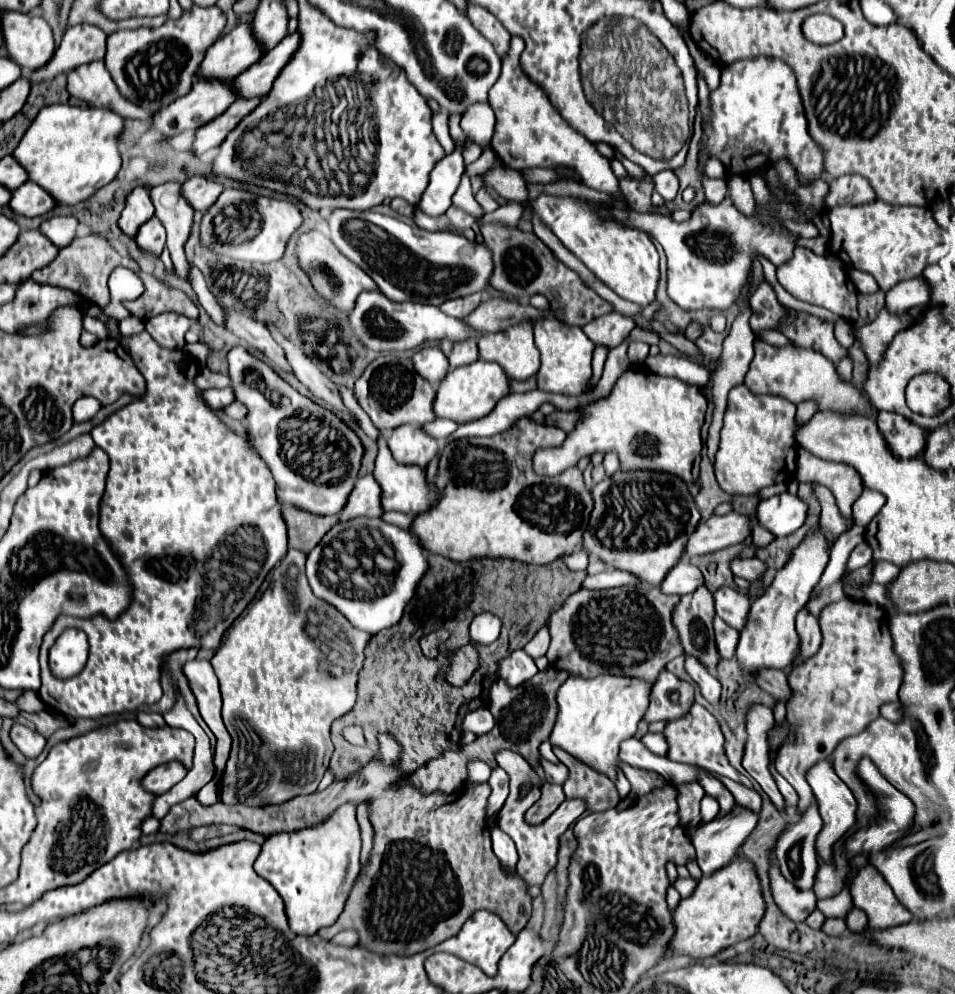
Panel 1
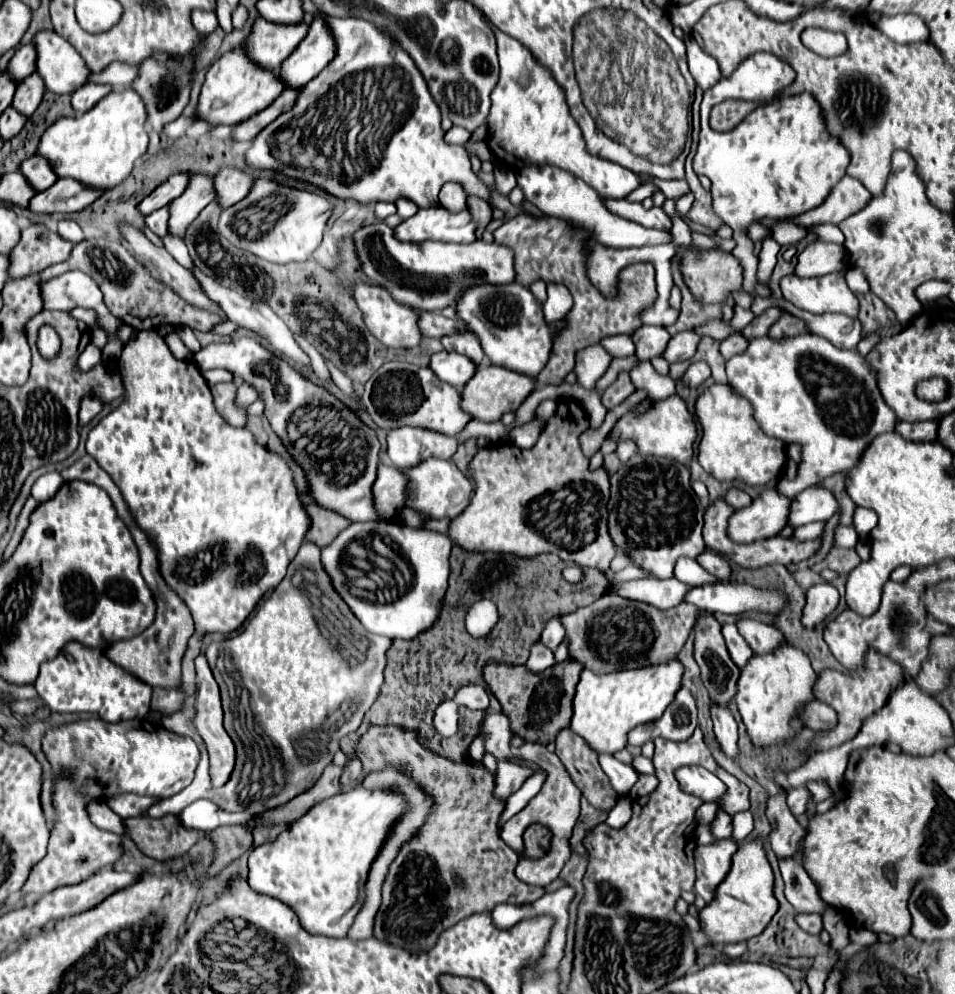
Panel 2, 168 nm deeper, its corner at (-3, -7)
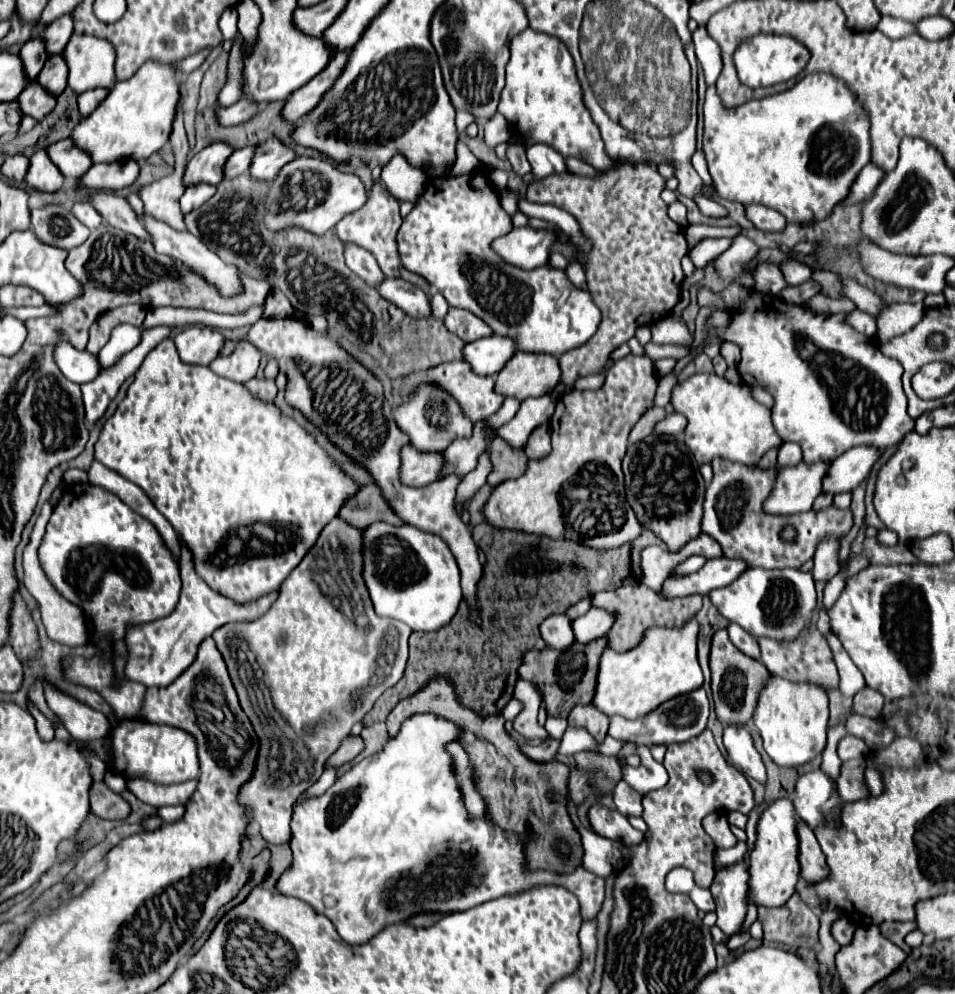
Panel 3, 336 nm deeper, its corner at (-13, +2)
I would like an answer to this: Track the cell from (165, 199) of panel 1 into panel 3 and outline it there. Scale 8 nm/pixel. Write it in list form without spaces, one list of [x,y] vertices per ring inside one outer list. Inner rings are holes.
[[[246,146],[246,148],[240,148],[240,150],[234,150],[234,154],[228,158],[226,162],[226,180],[230,178],[236,178],[240,174],[246,174],[248,172],[248,166],[252,162],[252,154],[254,154],[254,146]]]

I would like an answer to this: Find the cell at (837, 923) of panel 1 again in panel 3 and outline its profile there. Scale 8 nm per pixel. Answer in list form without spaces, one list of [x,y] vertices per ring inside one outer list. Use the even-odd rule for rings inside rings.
[[[884,922],[884,924],[880,926],[882,934],[884,934],[888,940],[892,940],[894,944],[898,944],[907,954],[911,952],[911,948],[904,944],[904,936],[906,936],[908,932],[912,932],[912,930],[916,930],[916,928],[918,928],[916,922]]]

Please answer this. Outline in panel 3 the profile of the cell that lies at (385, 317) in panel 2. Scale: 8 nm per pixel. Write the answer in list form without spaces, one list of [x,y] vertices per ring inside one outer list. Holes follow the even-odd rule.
[[[352,242],[344,244],[344,260],[348,264],[348,268],[352,272],[356,272],[368,286],[376,286],[378,282],[384,280],[384,274],[376,262],[376,258],[372,258],[372,254],[368,250],[364,250],[362,246],[356,246]]]

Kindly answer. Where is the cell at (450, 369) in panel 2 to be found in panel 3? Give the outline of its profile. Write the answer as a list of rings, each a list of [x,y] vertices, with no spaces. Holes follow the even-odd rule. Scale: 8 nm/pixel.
[[[496,334],[464,346],[464,360],[480,376],[498,374],[514,354],[516,344],[512,342],[512,338],[500,338]]]

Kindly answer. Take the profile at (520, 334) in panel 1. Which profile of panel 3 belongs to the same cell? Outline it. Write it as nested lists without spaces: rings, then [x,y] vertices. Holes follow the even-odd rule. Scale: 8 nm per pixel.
[[[480,166],[462,176],[430,178],[414,210],[402,220],[398,230],[400,262],[406,270],[422,276],[430,286],[434,286],[450,306],[470,310],[482,318],[494,334],[514,338],[518,350],[522,352],[562,356],[574,346],[588,342],[596,334],[602,318],[590,294],[576,288],[564,270],[556,270],[548,264],[534,270],[522,270],[504,262],[504,258],[492,250],[492,240],[508,234],[508,230],[512,230],[512,216],[500,206],[500,194],[496,186],[486,180],[486,174],[480,172]]]

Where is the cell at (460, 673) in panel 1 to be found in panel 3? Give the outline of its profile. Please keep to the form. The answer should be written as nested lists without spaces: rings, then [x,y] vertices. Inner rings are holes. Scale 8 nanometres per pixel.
[[[602,636],[602,638],[592,640],[588,644],[574,642],[572,646],[564,648],[564,650],[552,650],[548,646],[538,652],[530,650],[522,658],[522,666],[518,670],[518,676],[534,682],[540,688],[548,714],[566,718],[574,706],[592,702],[592,694],[596,692],[596,674],[598,674],[600,654],[606,646],[608,646],[608,638]]]

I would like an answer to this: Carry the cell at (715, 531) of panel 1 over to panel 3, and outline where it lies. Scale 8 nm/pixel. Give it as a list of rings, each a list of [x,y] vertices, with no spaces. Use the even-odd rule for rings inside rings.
[[[804,460],[796,466],[784,466],[778,472],[774,492],[764,504],[768,514],[798,514],[812,508],[820,496],[820,482],[828,474],[830,462],[806,464]]]

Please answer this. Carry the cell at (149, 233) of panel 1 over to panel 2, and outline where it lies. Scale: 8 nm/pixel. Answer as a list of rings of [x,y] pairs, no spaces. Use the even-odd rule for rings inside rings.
[[[162,207],[158,211],[154,211],[152,215],[146,217],[146,227],[150,231],[154,231],[158,237],[166,237],[168,235],[168,209]]]

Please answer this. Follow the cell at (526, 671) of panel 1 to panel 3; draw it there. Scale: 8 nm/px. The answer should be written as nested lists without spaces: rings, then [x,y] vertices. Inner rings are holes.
[[[552,614],[540,624],[540,634],[544,642],[556,650],[564,650],[574,642],[572,620],[566,614]]]

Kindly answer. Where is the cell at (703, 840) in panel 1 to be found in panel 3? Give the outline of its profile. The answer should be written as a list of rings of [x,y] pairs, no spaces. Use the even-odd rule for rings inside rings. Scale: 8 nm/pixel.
[[[738,862],[724,870],[718,870],[710,892],[716,900],[716,926],[726,934],[734,936],[742,930],[748,904],[748,872],[746,862]]]

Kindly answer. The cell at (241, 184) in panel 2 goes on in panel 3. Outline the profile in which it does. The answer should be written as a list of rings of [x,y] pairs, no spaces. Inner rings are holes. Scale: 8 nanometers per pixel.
[[[270,138],[268,142],[256,148],[256,154],[250,166],[250,174],[256,180],[272,182],[276,174],[282,170],[282,166],[292,162],[294,158],[296,158],[296,152],[292,148],[284,146],[280,138]]]

